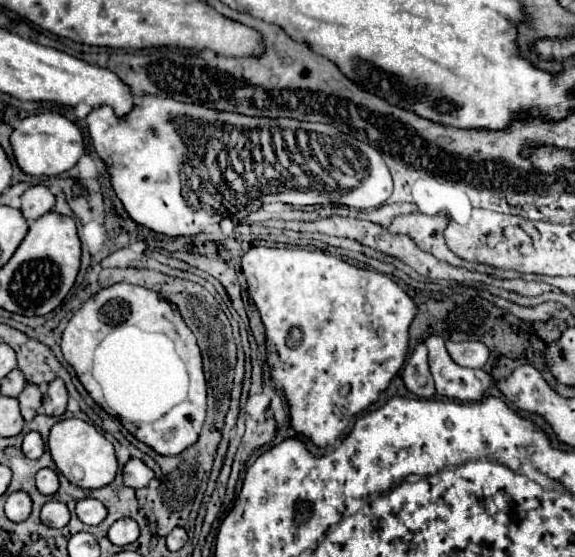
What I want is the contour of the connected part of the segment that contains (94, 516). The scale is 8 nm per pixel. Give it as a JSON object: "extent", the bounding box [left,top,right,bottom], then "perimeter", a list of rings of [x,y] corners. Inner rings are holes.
{"extent":[75,497,107,525],"perimeter":[[[87,497],[87,499],[83,499],[83,501],[77,501],[75,513],[77,513],[77,517],[79,517],[83,523],[87,523],[87,525],[99,525],[99,523],[105,519],[107,509],[105,509],[105,505],[103,505],[101,501]]]}

